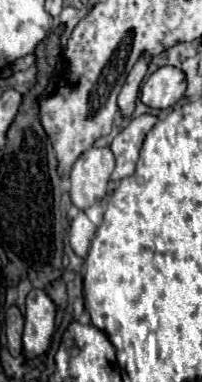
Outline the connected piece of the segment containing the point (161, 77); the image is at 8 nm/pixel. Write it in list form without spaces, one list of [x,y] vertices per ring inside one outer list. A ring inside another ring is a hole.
[[[177,67],[157,69],[141,87],[141,101],[151,109],[167,109],[185,93],[185,75]]]

